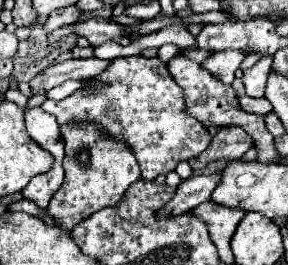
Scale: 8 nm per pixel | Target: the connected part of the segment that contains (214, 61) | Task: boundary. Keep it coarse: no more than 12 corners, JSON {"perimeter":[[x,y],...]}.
{"perimeter":[[213,53],[203,67],[233,83],[247,53]]}

